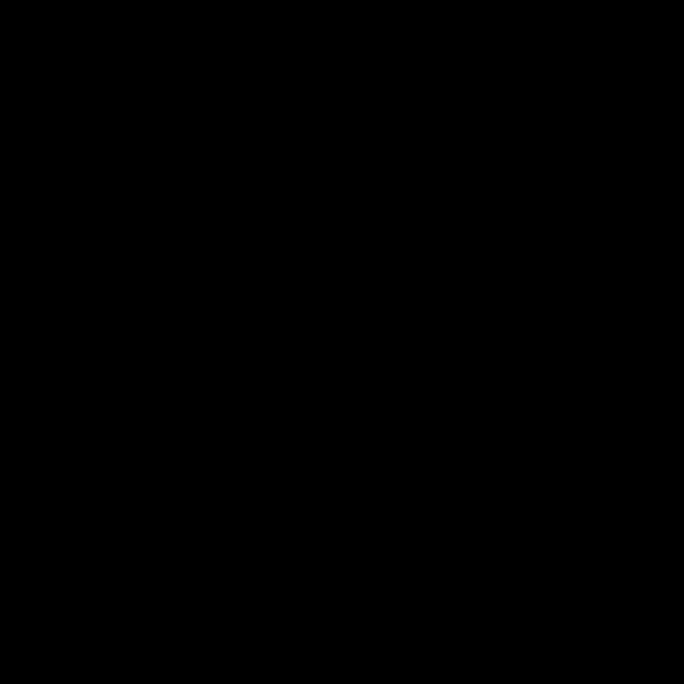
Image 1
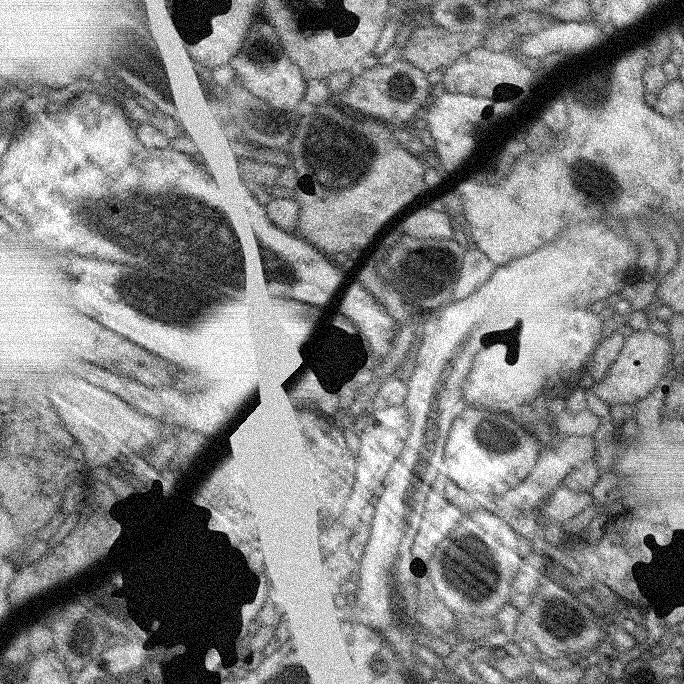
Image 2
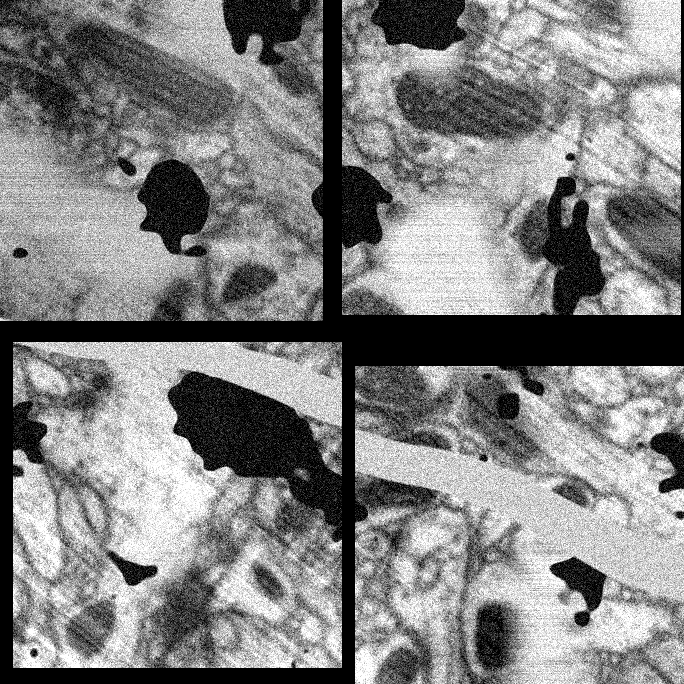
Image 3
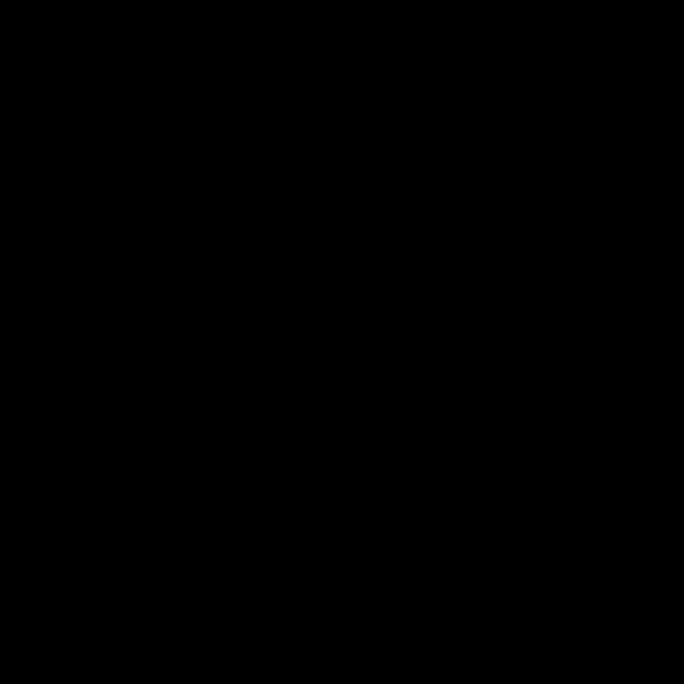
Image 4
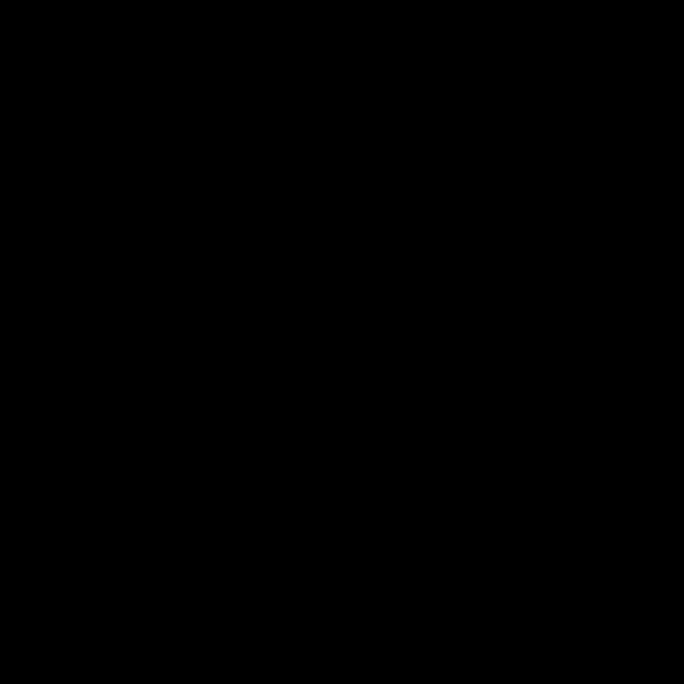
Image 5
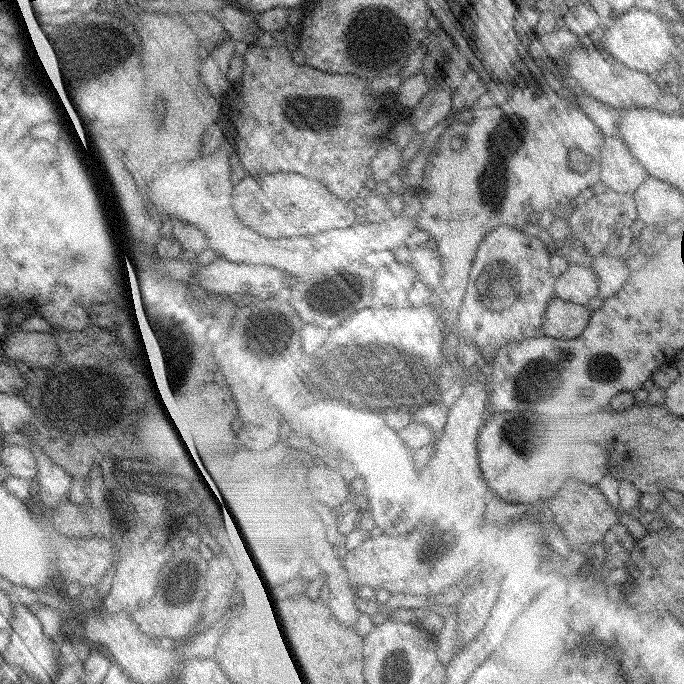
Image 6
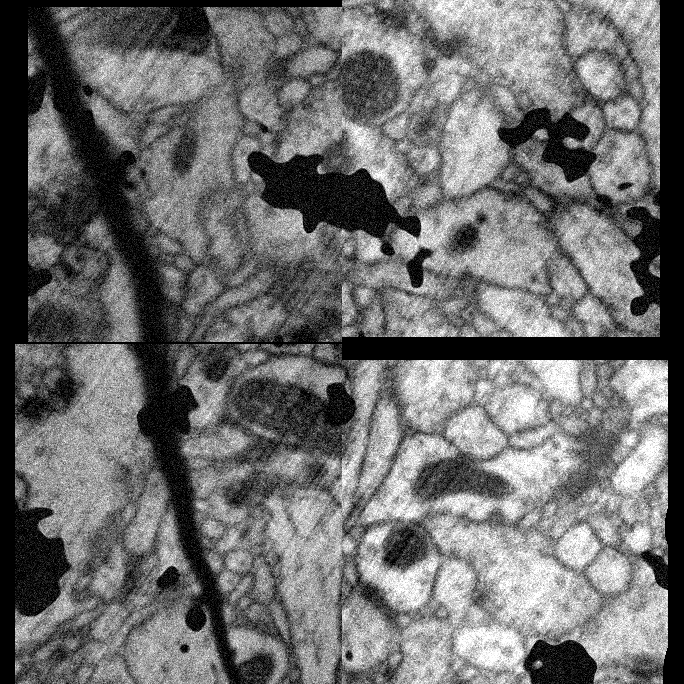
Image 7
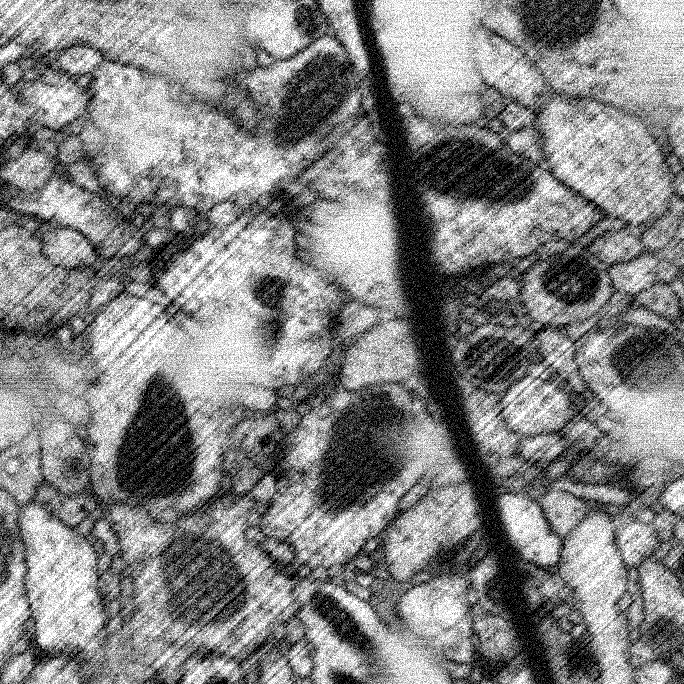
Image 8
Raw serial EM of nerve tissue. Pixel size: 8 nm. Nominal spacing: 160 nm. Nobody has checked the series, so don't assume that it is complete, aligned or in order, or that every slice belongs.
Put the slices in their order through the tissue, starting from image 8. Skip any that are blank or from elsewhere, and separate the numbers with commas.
8, 3, 7, 6, 2

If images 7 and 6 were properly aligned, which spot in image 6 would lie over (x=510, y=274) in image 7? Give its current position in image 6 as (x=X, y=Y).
(x=557, y=175)

